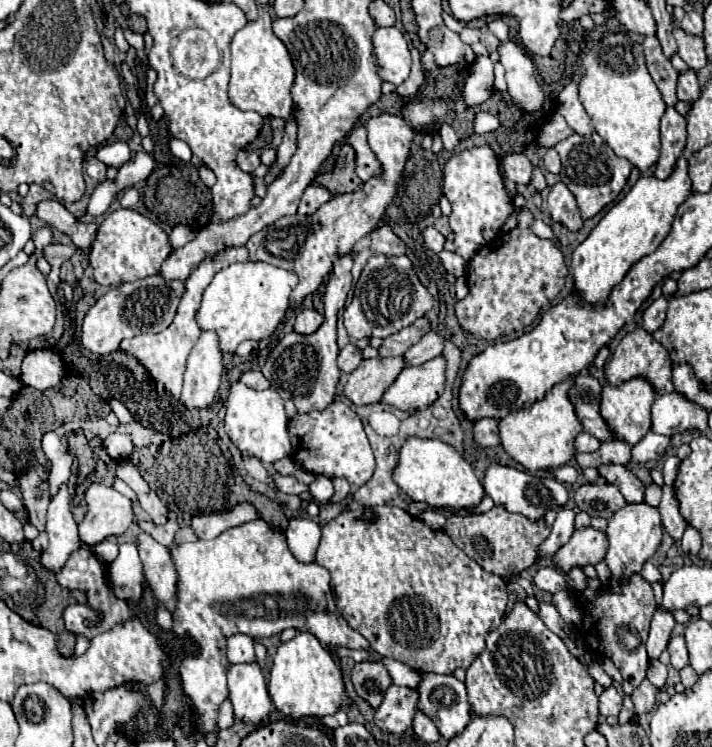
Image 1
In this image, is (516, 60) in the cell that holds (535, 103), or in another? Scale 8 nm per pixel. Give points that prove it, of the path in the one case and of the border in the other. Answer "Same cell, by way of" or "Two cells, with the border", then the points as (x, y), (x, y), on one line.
Same cell, by way of (525, 82)

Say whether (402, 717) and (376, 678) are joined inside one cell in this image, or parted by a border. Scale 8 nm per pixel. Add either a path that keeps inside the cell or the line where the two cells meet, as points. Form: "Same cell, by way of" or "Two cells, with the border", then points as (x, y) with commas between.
Two cells, with the border (375, 711), (379, 708), (379, 705), (382, 705), (384, 694), (386, 694), (387, 689), (390, 688), (390, 686), (393, 684)

